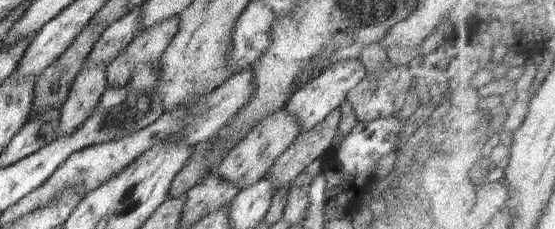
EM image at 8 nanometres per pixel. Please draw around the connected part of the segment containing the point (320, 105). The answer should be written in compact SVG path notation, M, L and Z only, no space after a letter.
M359 59L338 61L334 65L324 67L322 72L290 95L285 104L285 109L290 115L294 115L298 119L302 133L308 131L324 121L334 109L344 105L347 100L347 92L350 92L351 88L354 88L364 79L366 73L367 70Z

